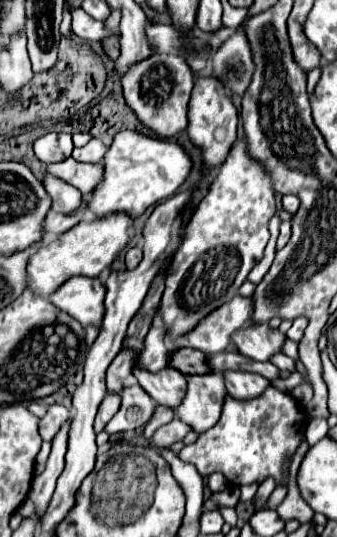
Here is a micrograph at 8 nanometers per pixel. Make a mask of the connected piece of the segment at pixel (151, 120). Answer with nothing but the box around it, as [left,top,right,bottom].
[123,53,193,141]

